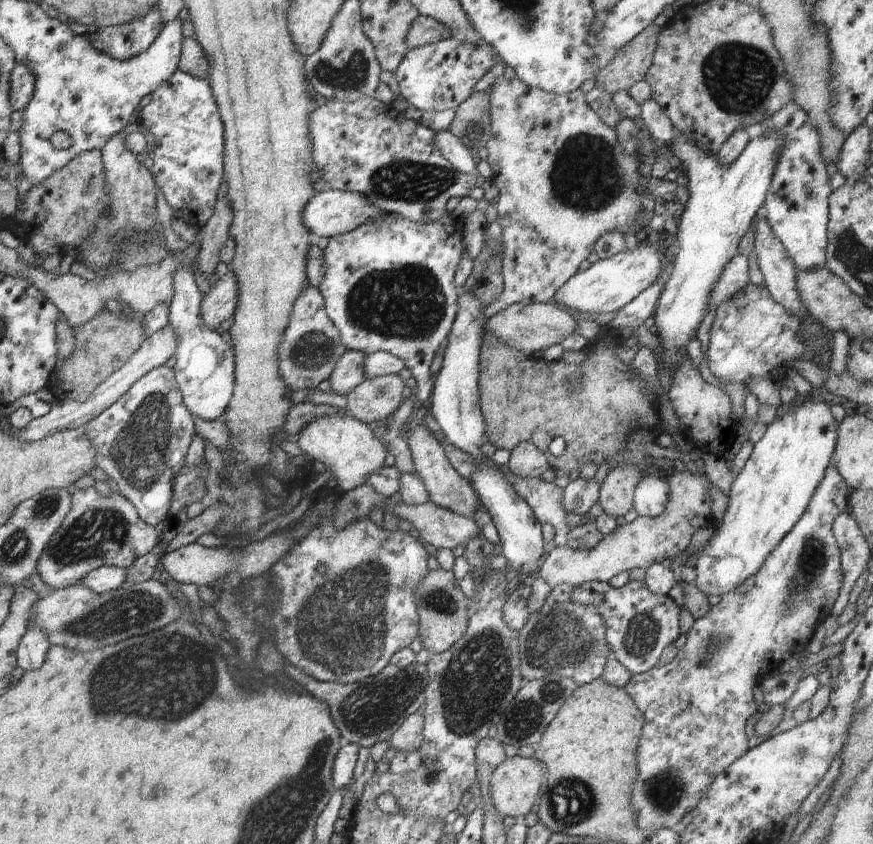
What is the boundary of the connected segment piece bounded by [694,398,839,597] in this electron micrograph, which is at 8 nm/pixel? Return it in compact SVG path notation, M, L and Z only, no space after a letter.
M813 398L805 400L801 405L794 404L781 419L775 418L772 424L768 424L762 438L753 444L754 449L748 461L735 477L724 519L716 527L706 550L700 552L696 560L695 569L698 576L694 583L702 594L707 597L722 597L738 589L746 578L756 575L768 554L790 533L806 511L810 498L832 463L838 426L839 423L830 412L830 406L825 401L814 402Z

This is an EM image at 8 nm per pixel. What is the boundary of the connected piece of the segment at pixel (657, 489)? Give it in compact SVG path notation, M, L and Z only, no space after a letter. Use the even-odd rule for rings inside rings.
M643 476L633 493L638 517L658 517L668 503L668 482L662 476Z

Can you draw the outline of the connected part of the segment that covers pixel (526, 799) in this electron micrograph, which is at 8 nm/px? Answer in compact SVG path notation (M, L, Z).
M515 755L501 762L491 776L490 794L496 810L504 817L513 816L522 820L528 812L535 810L542 782L546 780L548 767L538 759L531 759Z

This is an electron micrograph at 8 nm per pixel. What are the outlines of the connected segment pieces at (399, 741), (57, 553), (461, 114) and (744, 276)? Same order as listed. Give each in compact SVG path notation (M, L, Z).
M423 708L411 714L389 738L389 746L400 753L419 750L423 741Z
M94 487L76 489L71 495L71 505L70 512L64 517L60 528L48 542L46 550L40 554L40 560L36 566L37 574L47 586L65 589L82 582L89 572L104 565L127 569L137 558L152 553L154 546L160 543L158 529L144 522L134 505L115 490L111 495L103 496Z
M485 91L472 93L455 108L455 117L448 130L455 134L466 148L487 146L491 135L489 94Z
M738 252L724 266L724 272L720 274L718 282L714 284L714 288L710 292L710 302L708 302L707 310L718 309L724 300L728 300L732 294L744 290L750 283L748 257Z

